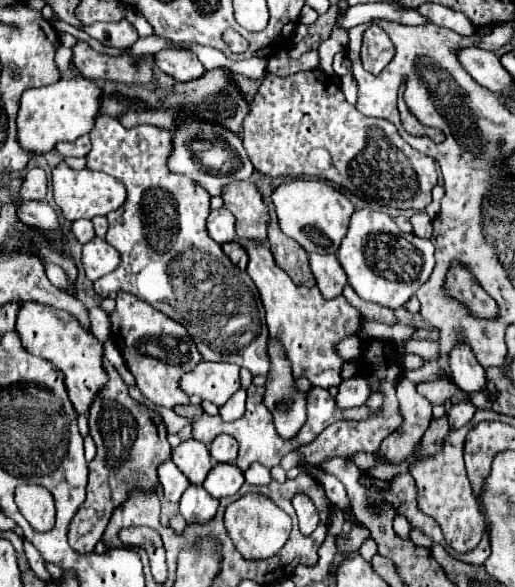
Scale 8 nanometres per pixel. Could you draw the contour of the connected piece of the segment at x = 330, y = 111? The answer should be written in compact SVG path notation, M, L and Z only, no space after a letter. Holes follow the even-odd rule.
M321 69L301 71L289 77L267 73L243 121L243 147L247 149L253 167L267 177L311 175L327 179L359 199L391 209L423 211L431 203L431 191L437 185L435 161L409 147L409 143L399 137L393 123L367 117L355 105L347 103L335 83L335 77L323 73ZM321 151L325 153L323 159L317 157Z

